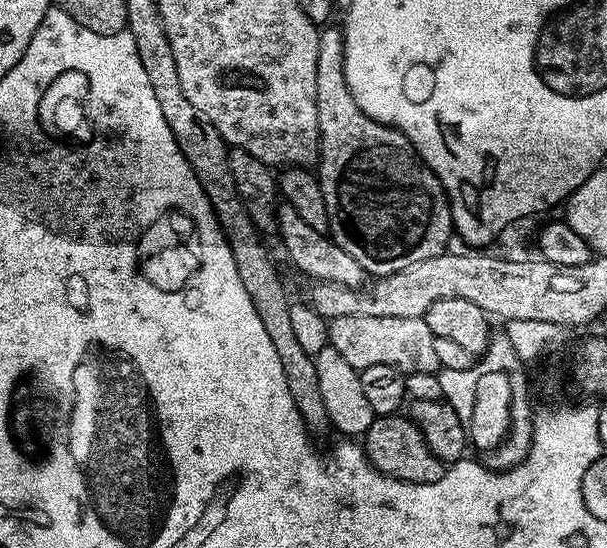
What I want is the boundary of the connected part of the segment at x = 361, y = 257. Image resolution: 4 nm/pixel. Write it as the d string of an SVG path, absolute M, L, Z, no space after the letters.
M324 29L319 36L319 55L317 56L317 120L319 121L319 160L317 163L317 179L319 187L323 189L325 204L330 209L334 229L339 229L337 241L339 247L349 256L353 256L363 265L364 271L371 276L395 274L409 264L417 264L417 260L429 260L433 256L444 253L448 249L447 241L453 238L453 223L451 220L451 201L447 199L447 192L439 182L439 177L426 166L419 153L413 148L411 141L393 126L378 122L360 108L357 100L351 95L351 89L343 71L343 35L339 30Z

